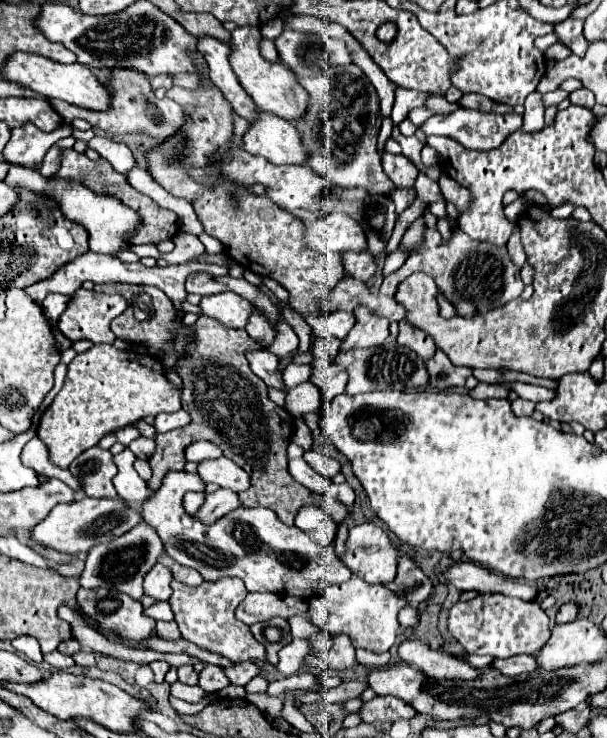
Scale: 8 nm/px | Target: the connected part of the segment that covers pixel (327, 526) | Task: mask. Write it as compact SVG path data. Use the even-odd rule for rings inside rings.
M302 506L302 510L296 516L296 526L310 534L322 546L332 544L338 530L334 518L318 506Z

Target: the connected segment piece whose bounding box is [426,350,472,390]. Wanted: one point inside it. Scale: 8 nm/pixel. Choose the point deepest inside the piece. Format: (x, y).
(443, 374)

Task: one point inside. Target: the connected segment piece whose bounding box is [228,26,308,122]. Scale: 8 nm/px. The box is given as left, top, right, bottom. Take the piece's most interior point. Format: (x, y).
(274, 88)

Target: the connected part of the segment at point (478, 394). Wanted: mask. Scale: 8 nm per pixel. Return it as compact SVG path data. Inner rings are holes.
M479 382L478 385L469 391L469 395L474 399L484 400L492 398L506 398L510 389L502 385L490 385Z

